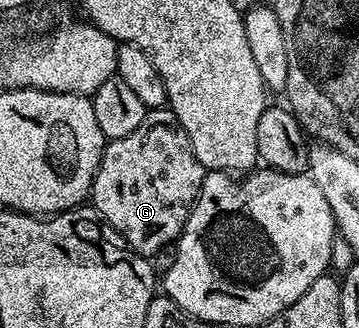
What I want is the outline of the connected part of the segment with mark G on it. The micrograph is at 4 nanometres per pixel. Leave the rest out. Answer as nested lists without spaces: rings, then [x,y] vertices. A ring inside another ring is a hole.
[[[149,109],[135,133],[106,142],[101,164],[95,173],[91,206],[138,255],[152,257],[180,236],[185,222],[189,220],[189,210],[197,202],[197,194],[201,192],[201,182],[206,174],[206,168],[195,157],[191,141],[179,125],[175,113],[168,109]]]

